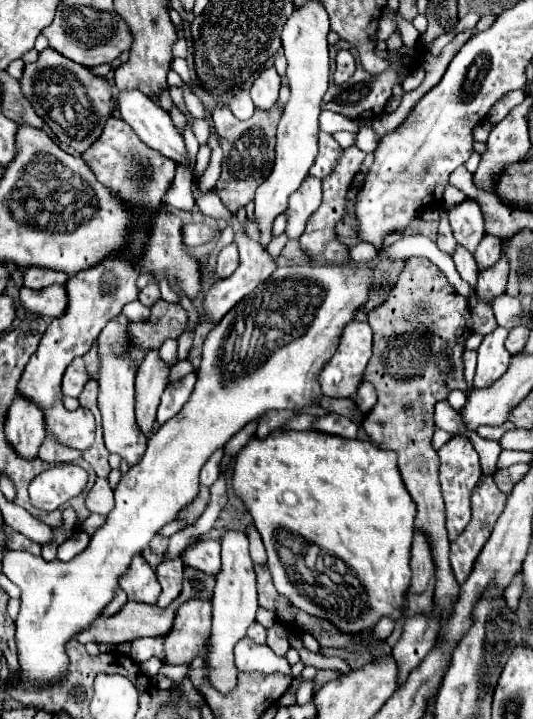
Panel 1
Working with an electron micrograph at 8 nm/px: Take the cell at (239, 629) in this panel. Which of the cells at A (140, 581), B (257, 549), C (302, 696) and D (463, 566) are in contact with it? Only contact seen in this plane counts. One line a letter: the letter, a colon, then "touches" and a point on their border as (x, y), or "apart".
A: apart
B: touches (248, 549)
C: apart
D: apart

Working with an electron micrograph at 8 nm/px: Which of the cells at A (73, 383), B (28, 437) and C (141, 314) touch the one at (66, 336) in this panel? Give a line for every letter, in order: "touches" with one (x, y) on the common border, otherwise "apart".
A: touches (65, 371)
B: touches (38, 407)
C: touches (128, 303)

